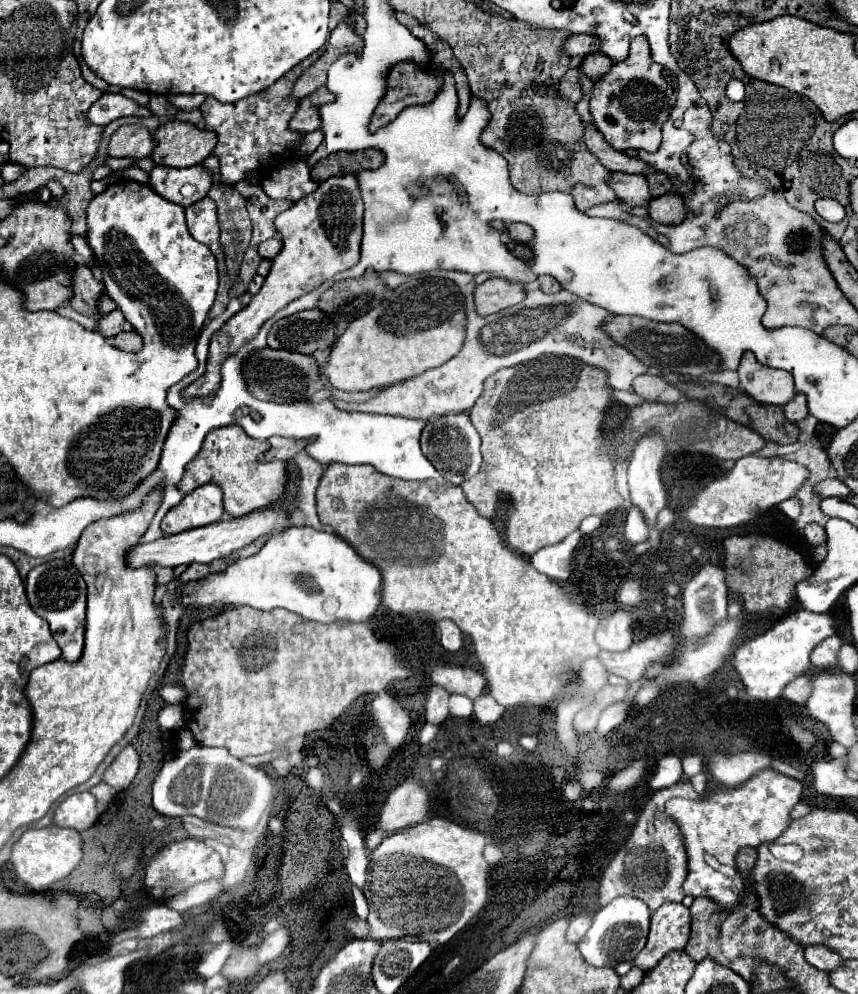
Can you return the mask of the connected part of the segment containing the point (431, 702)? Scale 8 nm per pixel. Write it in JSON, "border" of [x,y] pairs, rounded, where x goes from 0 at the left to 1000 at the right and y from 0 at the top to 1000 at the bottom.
{"border":[[[510,688],[501,690],[499,700],[497,700],[497,708],[494,708],[497,726],[513,730],[522,722],[522,700],[524,698],[515,690],[510,690]]]}

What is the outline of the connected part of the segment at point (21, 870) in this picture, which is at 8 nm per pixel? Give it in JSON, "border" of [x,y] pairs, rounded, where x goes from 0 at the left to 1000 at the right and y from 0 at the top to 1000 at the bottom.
{"border":[[[54,831],[54,833],[37,833],[30,835],[23,845],[14,851],[12,867],[16,871],[16,879],[23,887],[28,887],[40,897],[56,895],[63,887],[77,883],[96,865],[96,843],[89,835]]]}

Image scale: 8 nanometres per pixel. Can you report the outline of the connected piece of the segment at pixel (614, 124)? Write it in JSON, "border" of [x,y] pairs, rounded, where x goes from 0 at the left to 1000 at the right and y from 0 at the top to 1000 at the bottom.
{"border":[[[744,36],[734,44],[734,54],[727,62],[716,64],[709,74],[692,82],[688,93],[688,115],[704,141],[720,153],[732,149],[765,153],[772,141],[772,125],[788,105],[783,78],[772,78],[774,68],[758,58],[755,40]]]}

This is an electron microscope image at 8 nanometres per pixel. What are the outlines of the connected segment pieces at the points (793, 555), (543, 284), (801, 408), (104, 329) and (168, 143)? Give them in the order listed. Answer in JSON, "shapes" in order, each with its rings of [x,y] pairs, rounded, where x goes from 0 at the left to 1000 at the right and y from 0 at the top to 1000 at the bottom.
{"shapes":[[[[883,537],[851,539],[844,545],[844,555],[846,555],[844,573],[848,575],[848,592],[865,602],[867,612],[874,618],[895,616],[904,622],[911,622],[928,608],[925,590],[946,577],[946,571],[939,569],[937,561],[925,551],[897,539],[883,539]]],[[[629,278],[627,286],[629,286],[629,292],[634,296],[648,296],[648,294],[653,294],[653,286],[643,278]]],[[[928,396],[925,402],[921,402],[911,412],[914,412],[914,416],[916,416],[916,421],[918,421],[921,425],[925,425],[925,427],[935,425],[935,423],[942,419],[939,398],[937,398],[937,396]]],[[[131,312],[128,316],[119,318],[119,322],[114,322],[112,332],[114,332],[117,336],[121,336],[124,340],[131,340],[131,338],[135,338],[135,336],[140,336],[140,334],[149,334],[149,332],[156,332],[156,330],[154,330],[154,326],[145,320],[145,316],[142,316],[140,312]]],[[[196,123],[179,133],[182,149],[175,159],[196,169],[219,169],[235,165],[252,147],[252,135],[231,131],[219,123]]]]}

